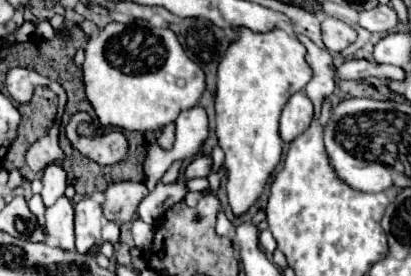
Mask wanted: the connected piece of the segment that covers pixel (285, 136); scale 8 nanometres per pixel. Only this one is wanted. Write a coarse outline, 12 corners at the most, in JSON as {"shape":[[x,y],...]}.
{"shape":[[303,91],[287,101],[279,125],[291,143],[311,125],[313,103]]}

